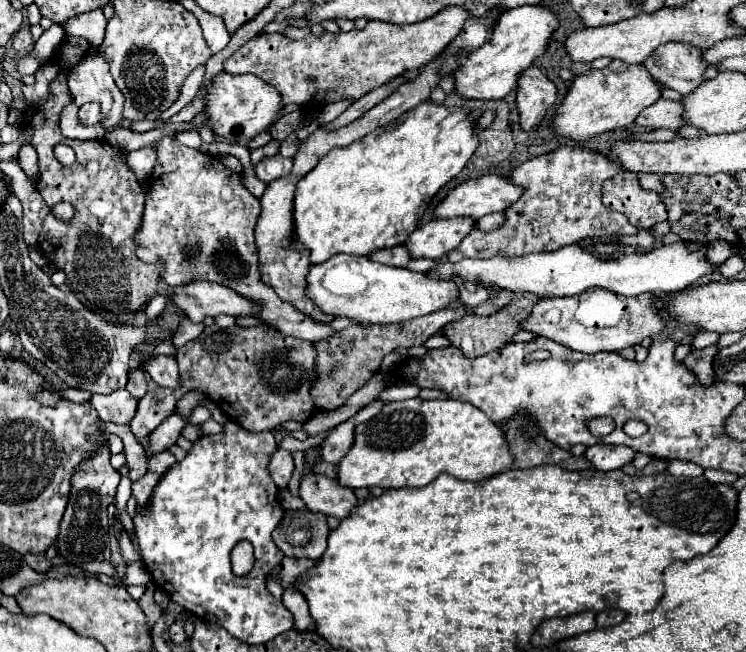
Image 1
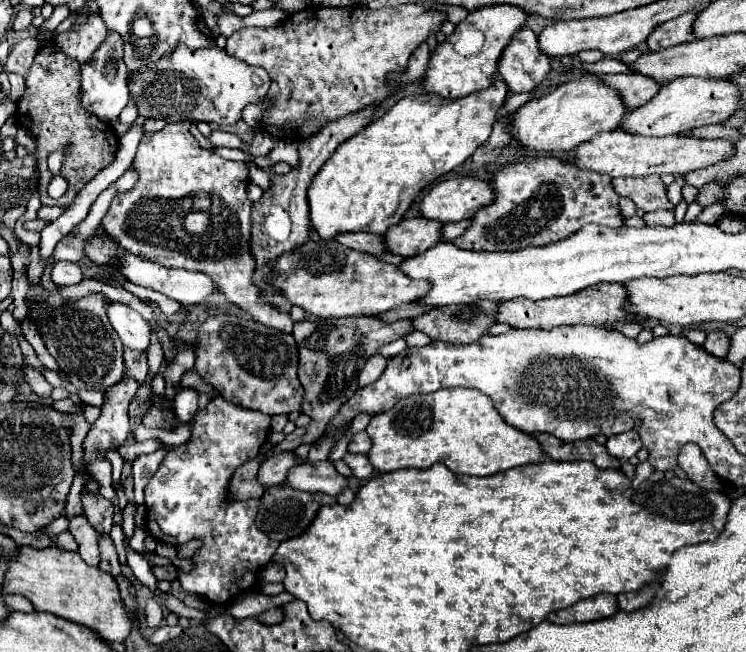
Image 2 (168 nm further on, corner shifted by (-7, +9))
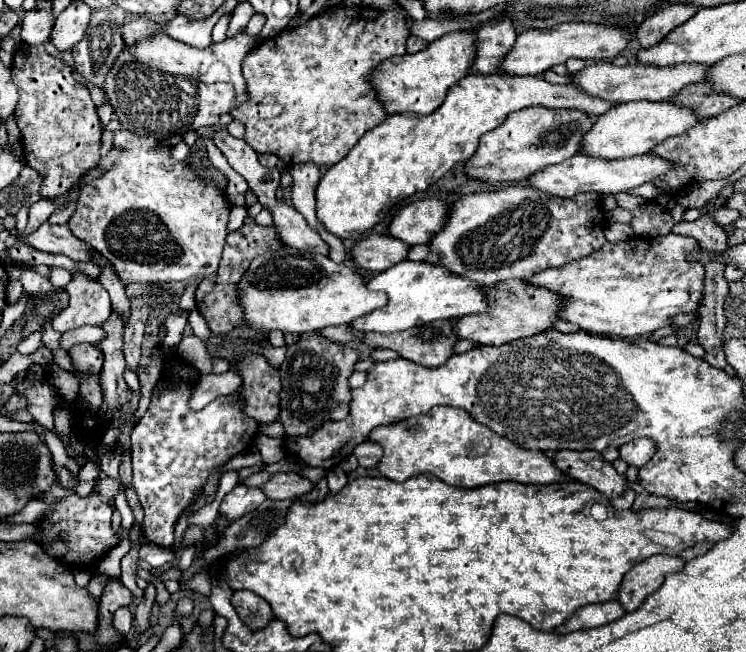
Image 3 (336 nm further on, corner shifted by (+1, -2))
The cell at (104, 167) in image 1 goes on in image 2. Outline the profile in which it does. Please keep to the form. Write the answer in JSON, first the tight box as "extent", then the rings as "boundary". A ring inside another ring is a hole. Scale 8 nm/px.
{"extent":[17,41,117,207],"boundary":[[[53,41],[41,43],[33,65],[25,77],[27,89],[17,103],[17,123],[25,131],[29,131],[37,141],[37,167],[41,171],[39,177],[39,197],[43,205],[61,205],[69,207],[75,195],[107,165],[115,161],[117,153],[117,135],[111,125],[99,121],[93,113],[87,113],[81,105],[81,85],[79,85],[79,63],[67,57]],[[55,149],[63,149],[65,159],[61,167],[61,175],[67,179],[69,189],[63,197],[51,199],[47,195],[47,185],[51,181],[51,171],[47,169],[47,155]]]}

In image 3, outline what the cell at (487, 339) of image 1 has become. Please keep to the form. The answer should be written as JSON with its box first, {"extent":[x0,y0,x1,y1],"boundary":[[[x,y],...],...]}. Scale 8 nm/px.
{"extent":[365,320,457,366],"boundary":[[[437,320],[421,328],[409,328],[393,334],[365,334],[365,344],[371,348],[391,348],[403,358],[423,366],[441,366],[453,356],[457,332],[451,320]]]}

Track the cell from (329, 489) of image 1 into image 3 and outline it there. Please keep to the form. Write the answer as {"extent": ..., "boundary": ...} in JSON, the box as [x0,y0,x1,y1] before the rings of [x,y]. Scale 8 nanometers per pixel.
{"extent":[261,472,313,500],"boundary":[[[277,472],[261,488],[263,488],[265,496],[271,500],[287,500],[287,498],[299,498],[299,496],[311,492],[313,482],[295,472],[289,472],[289,474]]]}

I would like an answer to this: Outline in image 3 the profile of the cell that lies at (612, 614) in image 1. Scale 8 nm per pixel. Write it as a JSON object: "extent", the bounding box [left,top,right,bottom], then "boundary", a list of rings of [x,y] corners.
{"extent":[619,554,685,612],"boundary":[[[657,554],[651,556],[631,568],[631,572],[625,574],[621,590],[619,590],[619,602],[625,612],[637,610],[643,600],[653,594],[665,580],[669,572],[681,570],[685,564],[683,558],[679,556],[665,556]]]}

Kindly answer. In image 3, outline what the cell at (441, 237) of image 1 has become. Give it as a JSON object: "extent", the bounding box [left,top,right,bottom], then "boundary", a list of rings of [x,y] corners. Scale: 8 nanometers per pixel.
{"extent":[353,234,411,272],"boundary":[[[373,234],[353,246],[357,266],[369,272],[385,272],[387,268],[407,260],[411,246],[389,234]]]}

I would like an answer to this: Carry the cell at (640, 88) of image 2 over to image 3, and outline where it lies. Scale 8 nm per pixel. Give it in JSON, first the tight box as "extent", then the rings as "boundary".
{"extent":[317,74,617,240],"boundary":[[[469,74],[447,92],[445,102],[433,114],[429,116],[417,116],[411,112],[391,114],[379,126],[369,130],[349,150],[349,154],[343,160],[333,164],[321,176],[319,186],[317,186],[317,220],[323,224],[327,232],[335,234],[341,240],[359,240],[365,232],[381,224],[387,216],[387,210],[391,210],[397,202],[401,202],[403,196],[407,198],[407,196],[427,190],[431,184],[443,178],[455,164],[467,162],[475,154],[479,138],[491,132],[493,128],[497,128],[499,124],[503,124],[507,114],[529,108],[529,106],[537,106],[537,104],[547,106],[547,108],[579,108],[595,116],[601,116],[603,112],[609,112],[611,108],[617,106],[617,104],[607,104],[607,100],[595,100],[595,96],[587,96],[585,92],[571,88],[571,84],[551,84],[535,76]]]}

